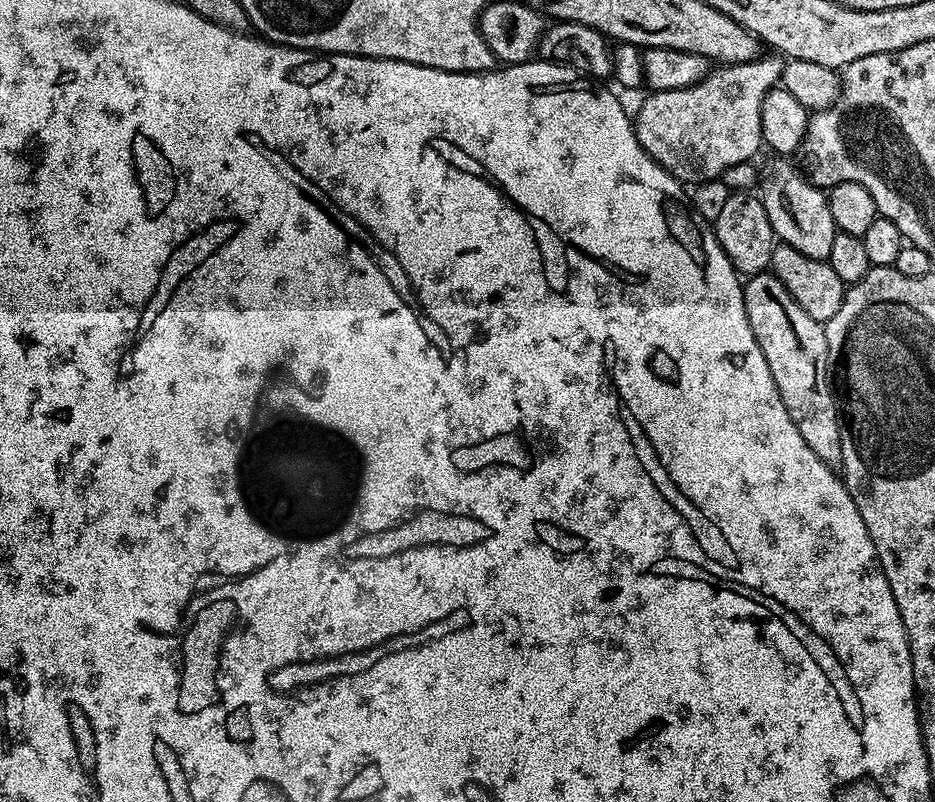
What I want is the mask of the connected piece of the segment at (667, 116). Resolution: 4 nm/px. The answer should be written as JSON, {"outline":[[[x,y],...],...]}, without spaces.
{"outline":[[[768,54],[772,56],[763,55],[761,58],[751,60],[746,64],[729,64],[727,66],[719,67],[717,70],[709,71],[708,77],[702,82],[698,82],[694,86],[686,86],[682,90],[666,90],[665,92],[652,92],[644,100],[644,105],[640,108],[640,113],[635,113],[634,123],[636,126],[636,137],[638,138],[642,147],[648,154],[665,168],[676,180],[683,182],[688,186],[695,186],[704,184],[708,180],[715,180],[723,177],[724,171],[730,166],[738,166],[742,162],[752,160],[755,157],[755,152],[762,148],[762,141],[764,135],[762,134],[762,104],[768,92],[780,84],[780,75],[785,66],[785,61],[779,55]]]}

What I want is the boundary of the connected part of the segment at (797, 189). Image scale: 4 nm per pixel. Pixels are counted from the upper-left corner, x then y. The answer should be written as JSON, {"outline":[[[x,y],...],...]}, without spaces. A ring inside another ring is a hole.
{"outline":[[[772,158],[768,169],[763,169],[762,183],[758,195],[764,204],[766,214],[770,218],[772,235],[779,243],[794,246],[806,258],[827,260],[834,247],[836,223],[830,215],[830,206],[825,189],[816,187],[799,167],[796,168],[788,158]],[[764,184],[764,185],[763,185]]]}

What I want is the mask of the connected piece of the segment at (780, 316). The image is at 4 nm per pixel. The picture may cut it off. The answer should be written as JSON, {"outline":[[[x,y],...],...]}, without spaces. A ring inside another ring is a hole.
{"outline":[[[770,270],[747,277],[743,286],[750,330],[754,330],[754,338],[762,354],[766,354],[770,374],[774,374],[774,386],[778,386],[778,394],[790,418],[794,418],[802,438],[806,438],[806,446],[810,446],[810,450],[814,450],[822,462],[834,470],[839,469],[842,462],[840,413],[828,367],[824,324],[810,318],[810,314],[806,314],[806,310],[794,302],[790,290],[786,290],[786,286],[782,286],[782,282]]]}

